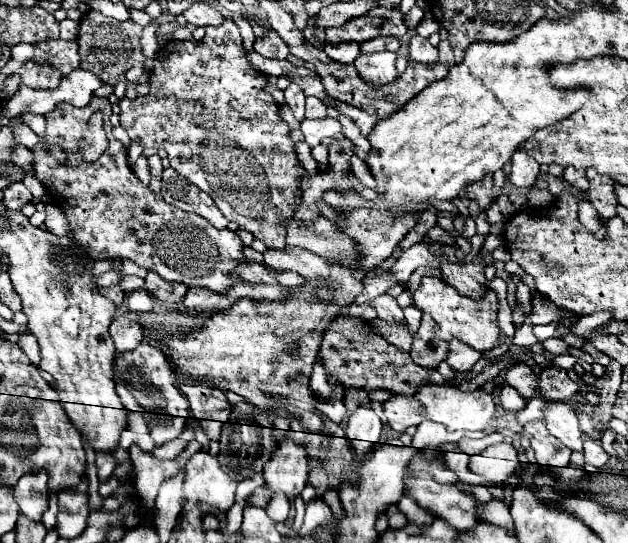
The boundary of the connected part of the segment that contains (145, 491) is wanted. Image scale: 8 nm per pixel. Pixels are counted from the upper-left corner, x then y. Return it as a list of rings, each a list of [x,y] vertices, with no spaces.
[[[137,445],[129,447],[129,457],[133,463],[133,487],[141,499],[141,503],[151,509],[158,494],[159,483],[171,475],[177,475],[185,469],[191,451],[183,451],[175,461],[157,459],[153,453],[143,451]]]

